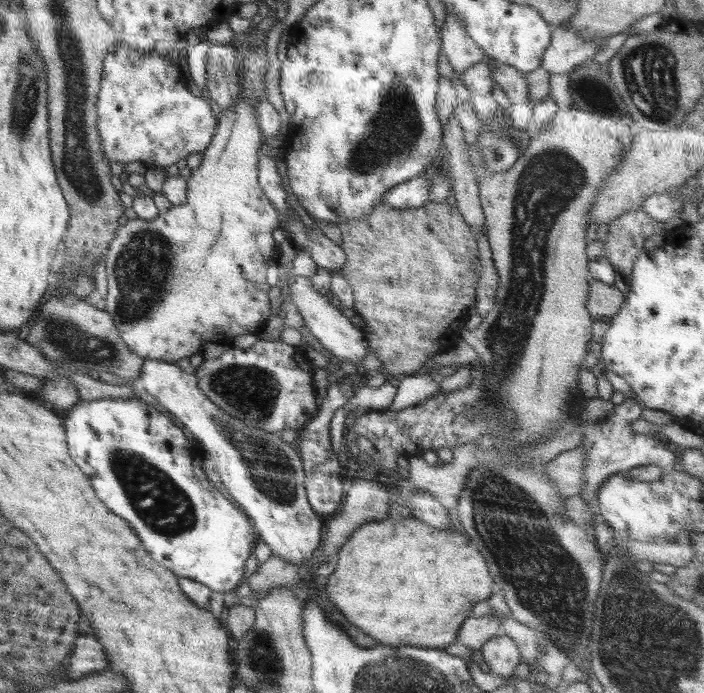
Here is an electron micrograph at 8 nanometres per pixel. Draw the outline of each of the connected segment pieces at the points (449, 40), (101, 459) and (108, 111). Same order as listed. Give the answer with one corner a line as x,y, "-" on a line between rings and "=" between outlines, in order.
447,12
445,21
440,28
441,53
450,61
450,66
458,73
464,73
470,66
474,67
486,61
483,49
470,38
464,22
454,14
=
100,398
92,401
82,401
69,410
65,416
63,426
65,428
70,458
72,458
86,476
89,476
90,484
94,487
96,496
98,496
114,514
118,514
118,516
122,516
124,520
130,522
130,526
136,530
138,538
144,542
146,550
150,552
150,556
152,556
160,566
166,566
168,570
172,570
178,578
192,578
199,584
208,586
212,591
232,596
232,589
238,587
238,582
244,581
244,566
253,551
252,545
254,537
252,533
254,533
254,531
252,532
252,530
254,530
254,526
237,504
225,498
220,490
216,488
214,482
208,479
202,468
202,460
205,452
202,448
198,449
198,445
188,439
185,429
179,425
179,423
174,422
171,416
165,416
152,405
140,401
140,399
136,400
136,398
=
119,40
117,48
104,60
102,82
96,104
96,129
108,161
127,164
138,160
164,168
176,164
181,158
185,159
190,154
203,153
212,142
217,119
203,97
196,97
190,93
188,81
189,76
171,60
166,60
162,55
151,51
138,52

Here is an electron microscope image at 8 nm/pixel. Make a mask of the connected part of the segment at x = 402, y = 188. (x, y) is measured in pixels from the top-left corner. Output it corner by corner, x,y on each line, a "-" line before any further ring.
428,173
422,174
388,190
384,193
381,204
392,208
416,208
426,205
430,202
428,176

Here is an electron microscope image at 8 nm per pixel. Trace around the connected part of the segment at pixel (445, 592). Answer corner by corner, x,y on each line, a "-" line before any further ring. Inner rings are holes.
396,513
389,515
388,519
366,523
354,530
349,540
339,548
336,570
326,578
324,585
326,596
350,624
366,630
364,634
380,644
444,650
455,642
462,622
471,616
474,605
486,601
496,587
478,548
468,542
470,540
456,534
454,528
437,530
416,518
403,518

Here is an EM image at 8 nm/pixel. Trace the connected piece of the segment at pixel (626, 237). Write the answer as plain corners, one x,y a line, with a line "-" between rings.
641,208
634,211
628,211
626,214
623,214
609,223
608,236
605,239
605,258
610,264
612,264
615,271
630,283
630,272
632,272
637,256
644,250
644,241
648,236
652,236
652,234
666,235
665,230
665,222
654,220
652,216
648,216
648,214
646,214

